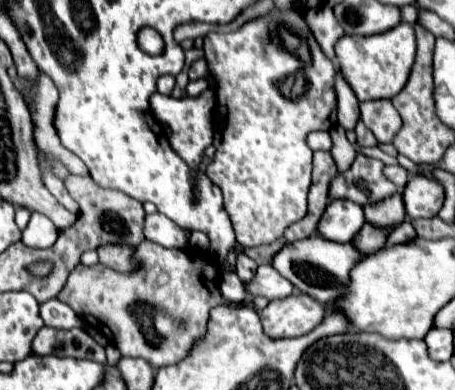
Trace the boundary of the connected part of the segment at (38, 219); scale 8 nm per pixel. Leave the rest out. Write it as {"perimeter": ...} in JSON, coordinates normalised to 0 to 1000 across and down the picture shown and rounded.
{"perimeter":[[[73,541],[68,546],[68,567],[59,577],[59,587],[51,592],[51,618],[64,633],[112,633],[125,613],[125,582],[116,577],[116,567],[108,556],[99,556],[95,546]]]}

